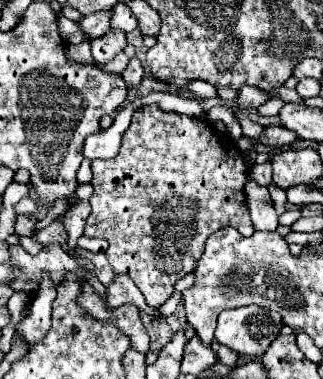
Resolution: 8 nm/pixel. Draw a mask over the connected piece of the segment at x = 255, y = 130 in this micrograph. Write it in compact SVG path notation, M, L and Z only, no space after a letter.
M239 119L239 123L241 123L241 129L243 129L243 135L247 135L247 137L261 137L263 135L263 127L259 125L259 123L253 123L253 121L249 121L249 119Z

